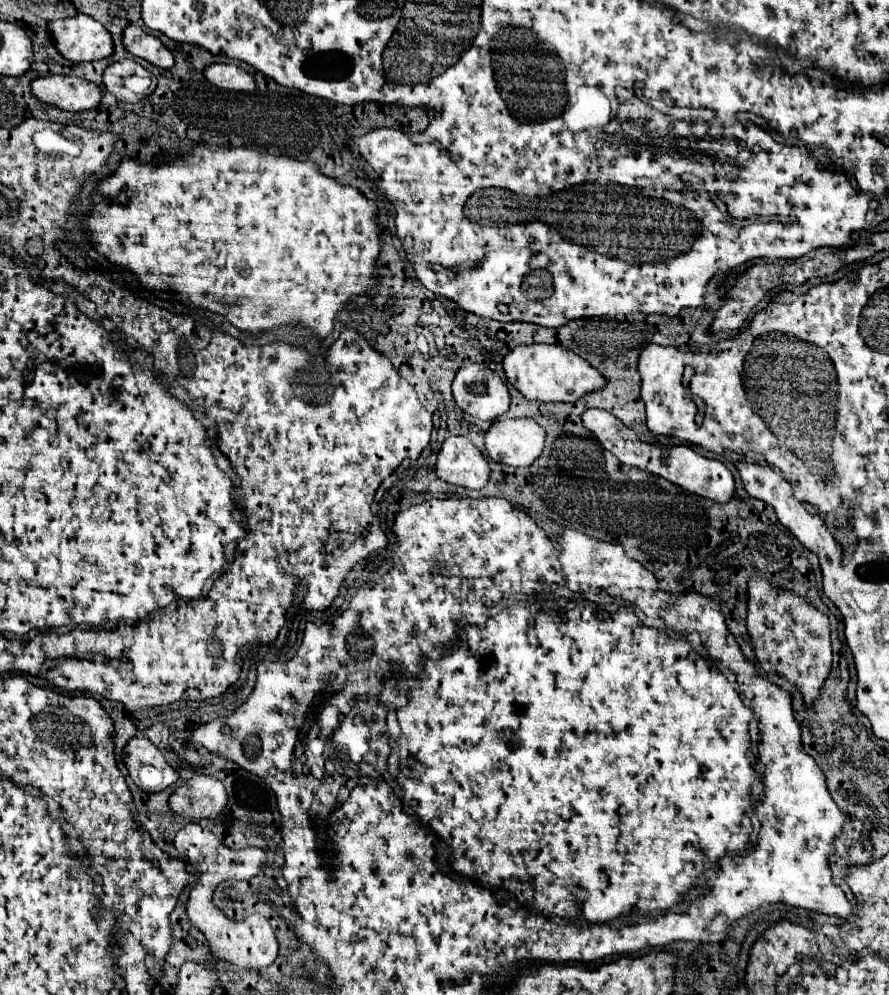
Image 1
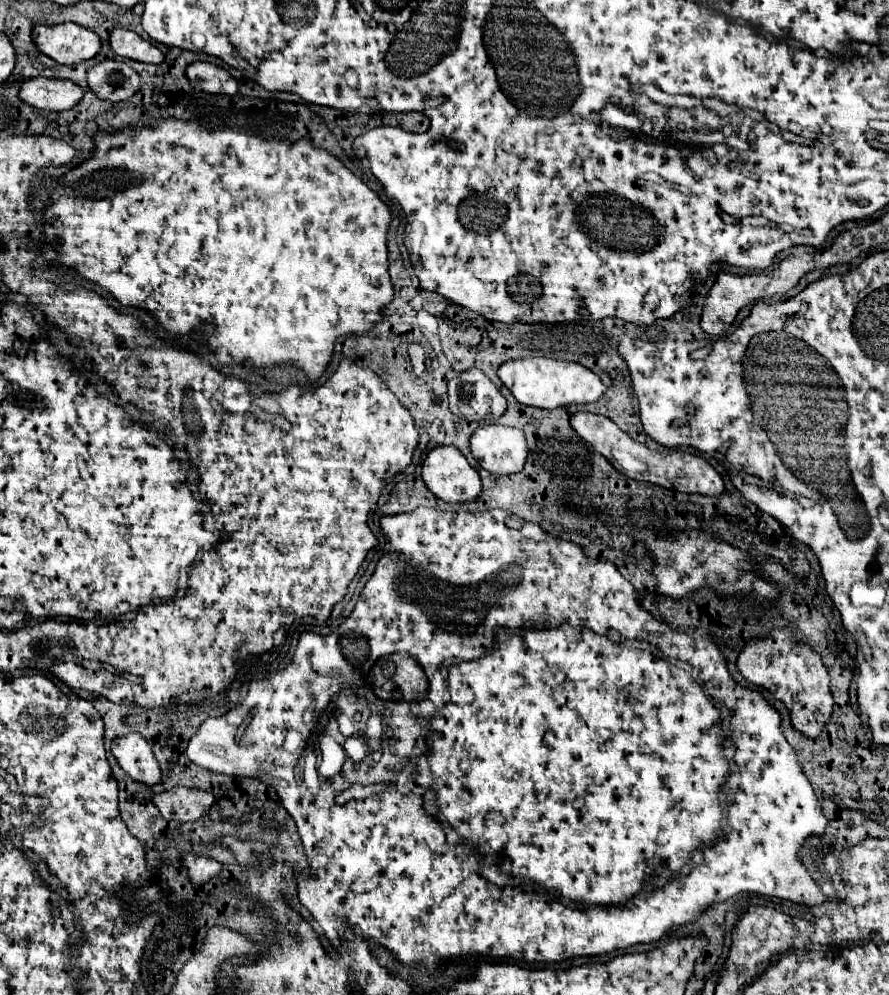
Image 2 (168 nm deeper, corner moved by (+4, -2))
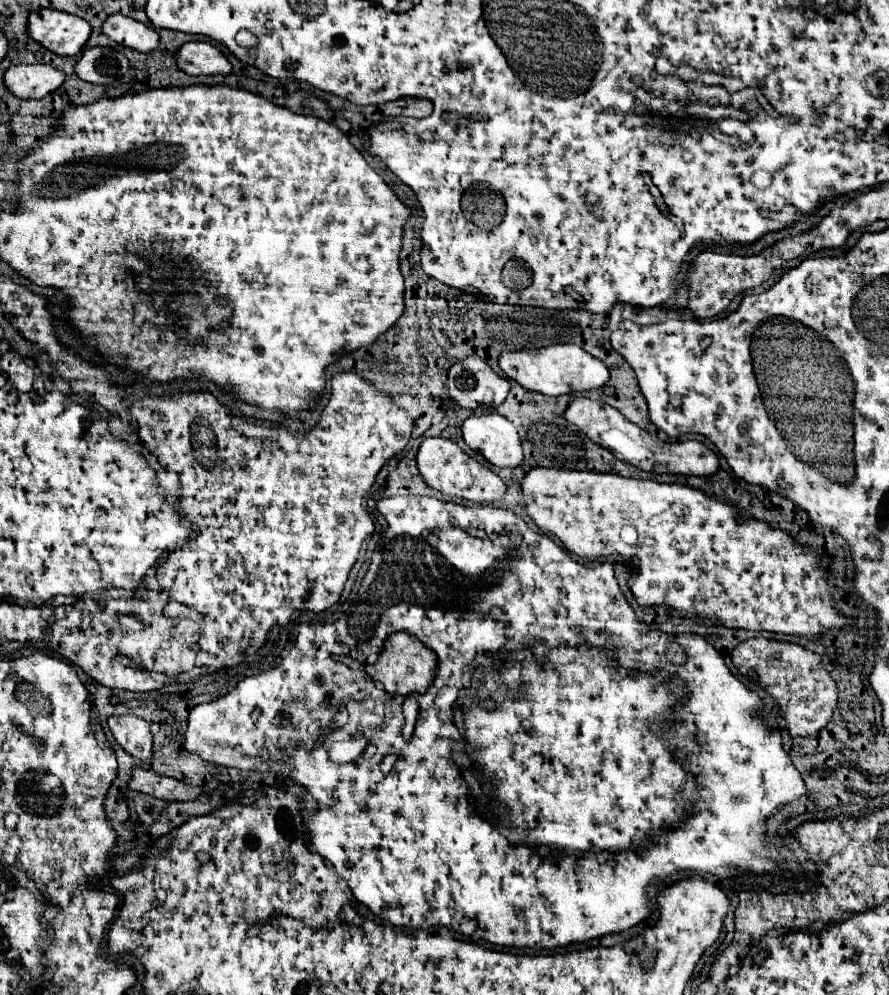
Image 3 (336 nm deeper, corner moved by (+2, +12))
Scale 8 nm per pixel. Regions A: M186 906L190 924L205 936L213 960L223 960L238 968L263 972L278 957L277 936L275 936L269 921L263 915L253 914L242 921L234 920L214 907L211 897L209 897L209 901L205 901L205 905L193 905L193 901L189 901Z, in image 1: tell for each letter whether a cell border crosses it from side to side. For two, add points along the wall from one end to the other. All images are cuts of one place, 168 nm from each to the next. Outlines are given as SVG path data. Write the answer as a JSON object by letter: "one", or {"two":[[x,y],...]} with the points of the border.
{"A":"one"}

